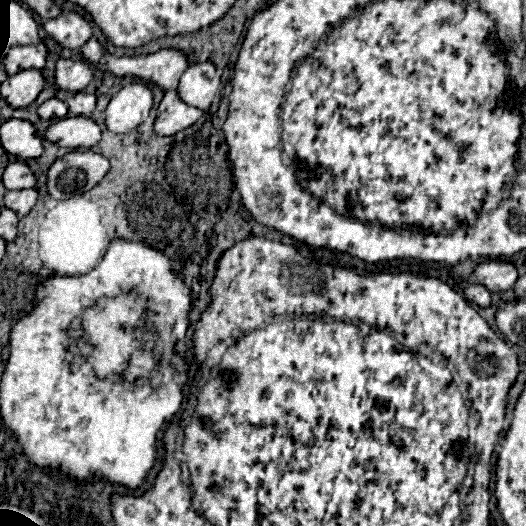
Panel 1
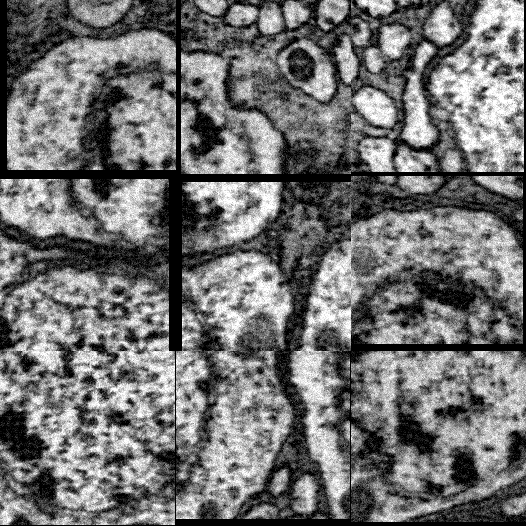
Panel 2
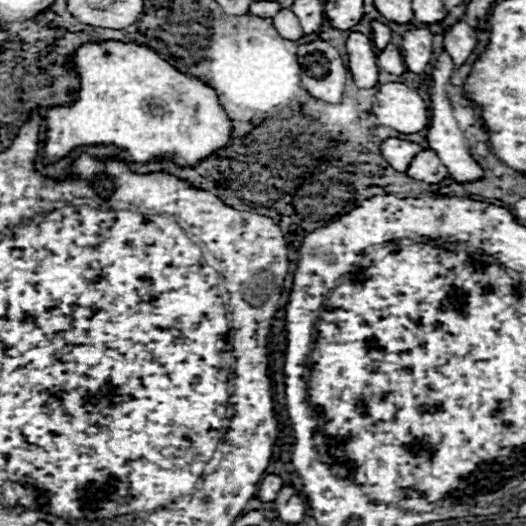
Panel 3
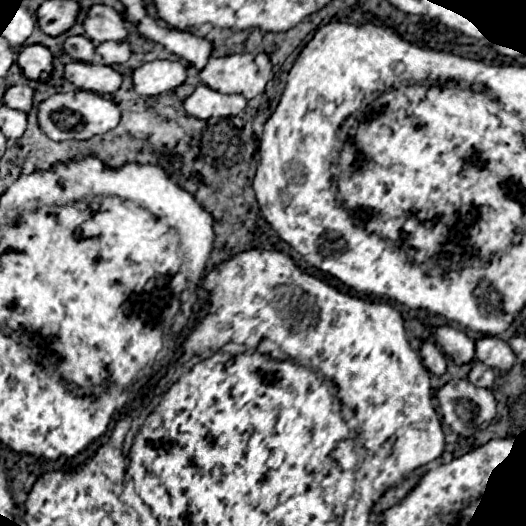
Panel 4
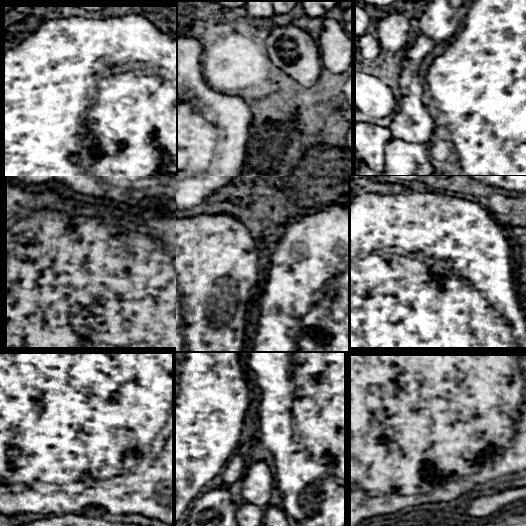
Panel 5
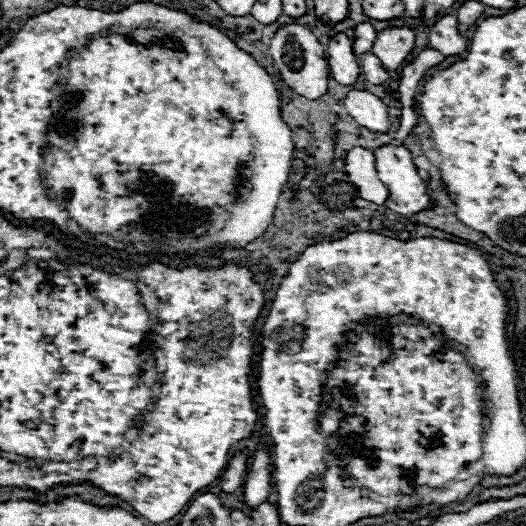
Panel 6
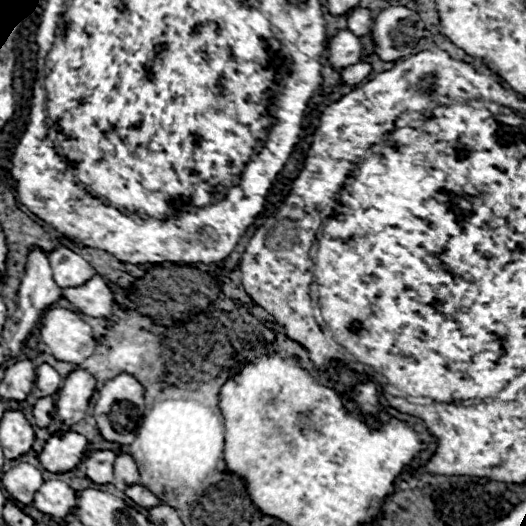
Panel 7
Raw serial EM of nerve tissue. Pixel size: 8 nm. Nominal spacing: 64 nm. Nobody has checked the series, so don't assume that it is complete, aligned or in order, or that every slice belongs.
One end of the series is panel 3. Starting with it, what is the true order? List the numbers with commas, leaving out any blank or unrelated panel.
3, 7, 1, 5, 2, 4, 6

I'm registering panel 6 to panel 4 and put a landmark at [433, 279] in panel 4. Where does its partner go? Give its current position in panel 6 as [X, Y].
[299, 445]

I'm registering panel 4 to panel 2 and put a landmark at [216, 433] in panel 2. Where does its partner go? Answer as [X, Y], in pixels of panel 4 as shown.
[358, 386]

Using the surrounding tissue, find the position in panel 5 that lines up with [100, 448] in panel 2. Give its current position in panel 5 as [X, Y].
[61, 417]

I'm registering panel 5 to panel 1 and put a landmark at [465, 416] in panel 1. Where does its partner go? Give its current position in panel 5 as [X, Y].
[113, 481]

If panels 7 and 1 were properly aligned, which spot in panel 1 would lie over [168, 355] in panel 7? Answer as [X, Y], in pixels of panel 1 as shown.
[140, 189]

